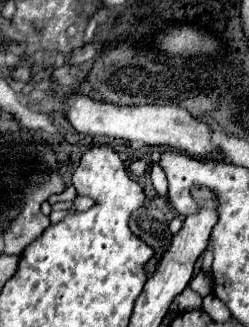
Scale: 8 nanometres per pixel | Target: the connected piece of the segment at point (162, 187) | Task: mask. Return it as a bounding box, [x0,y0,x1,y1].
[151,163,168,199]

